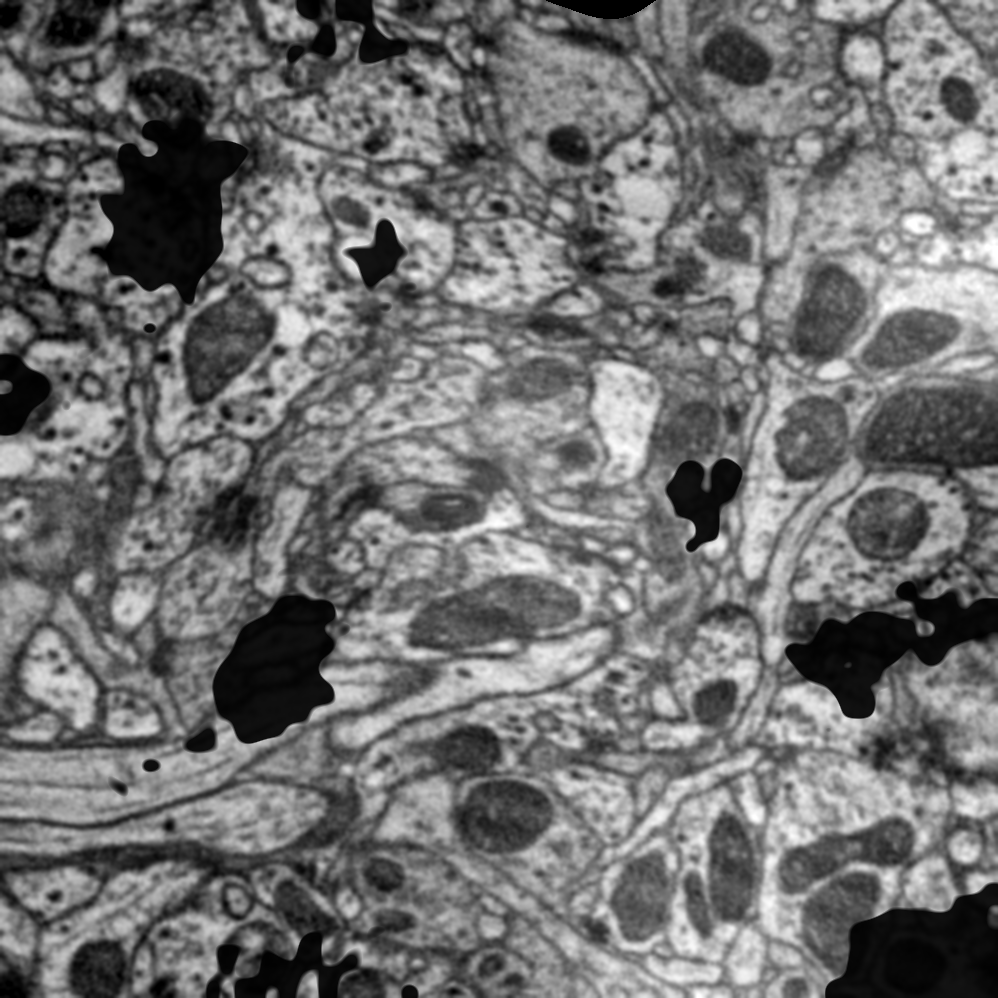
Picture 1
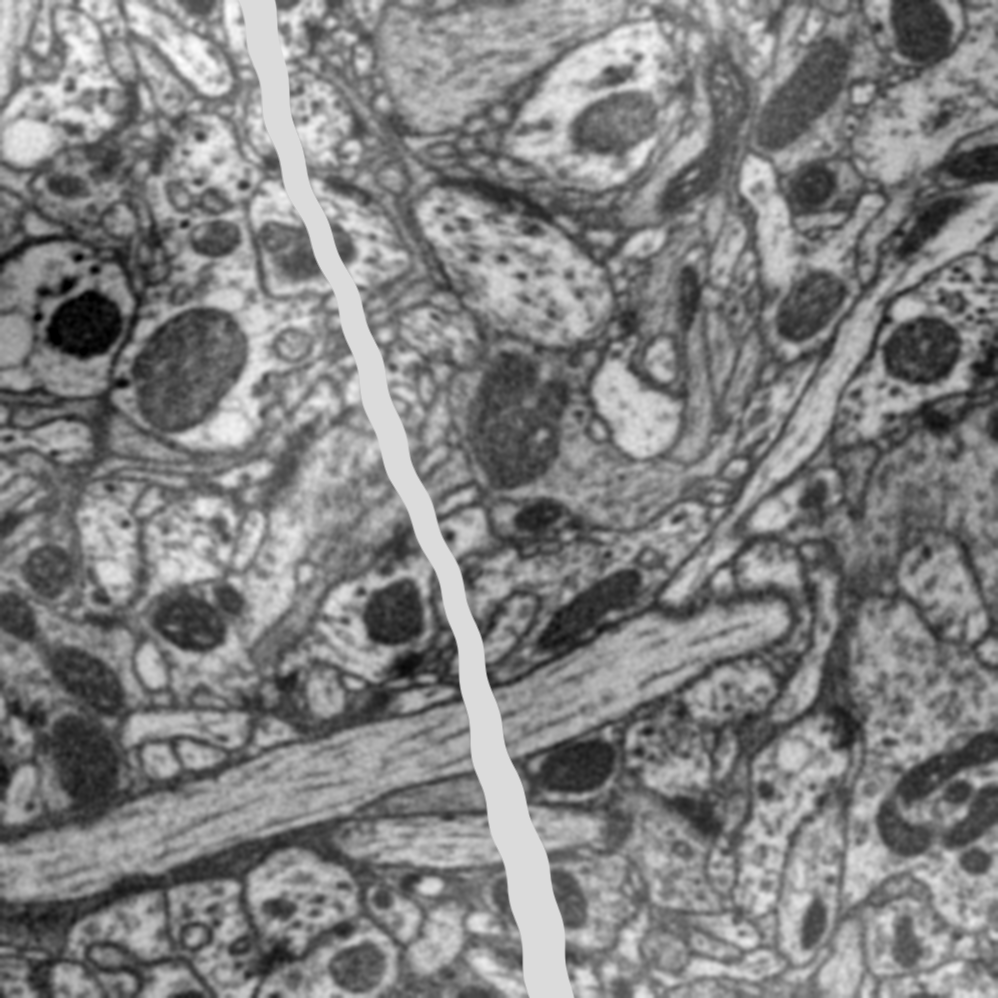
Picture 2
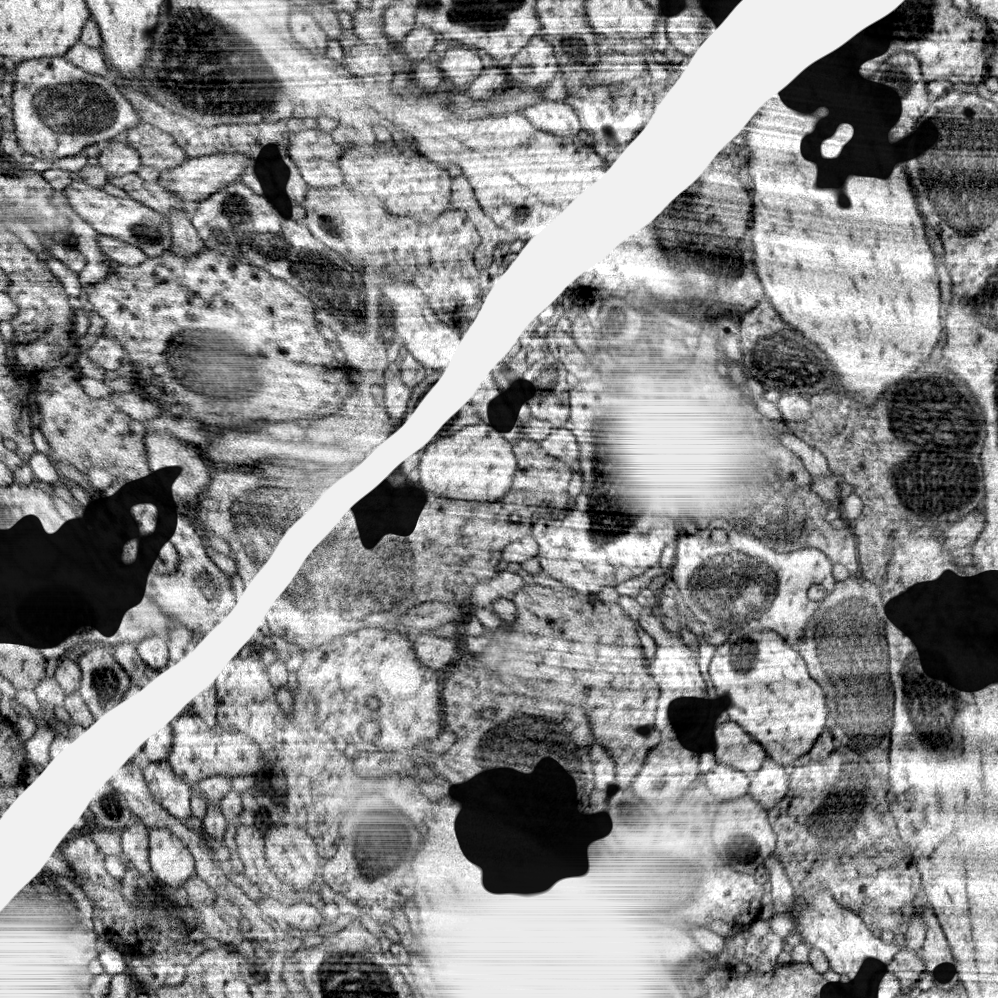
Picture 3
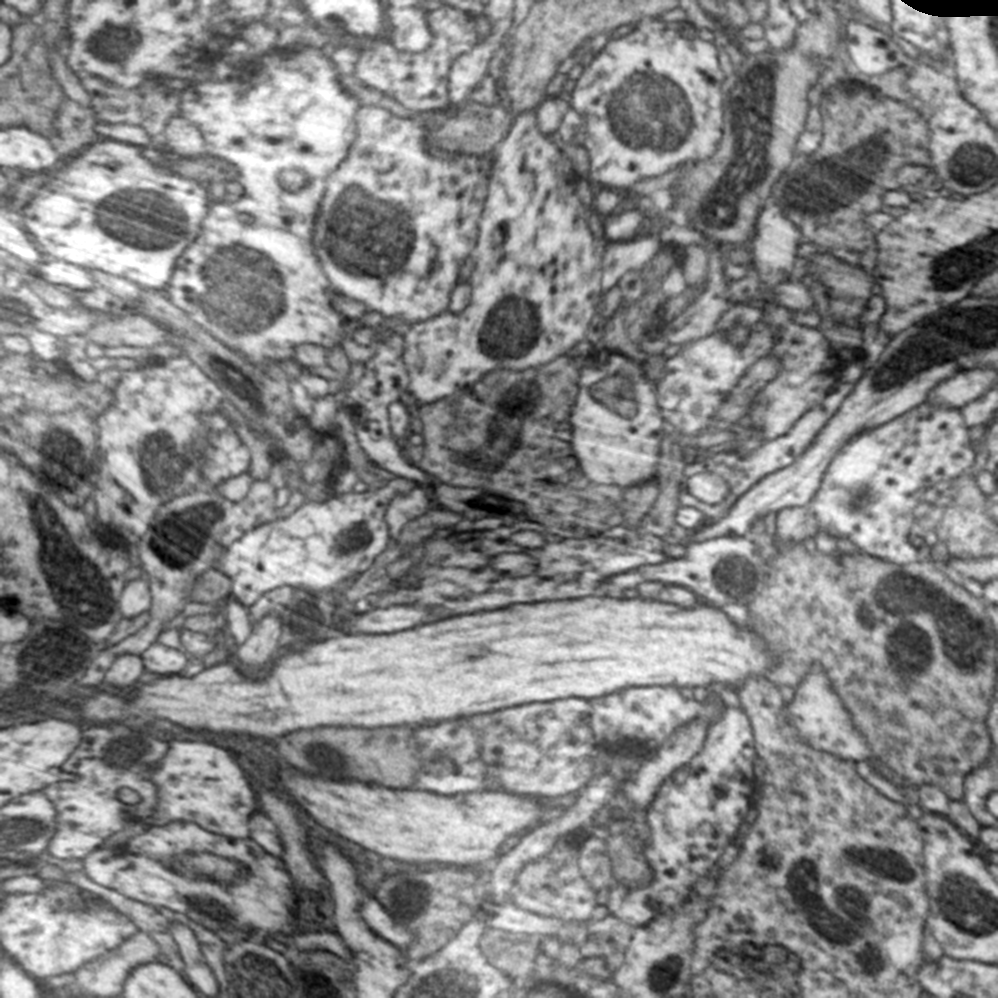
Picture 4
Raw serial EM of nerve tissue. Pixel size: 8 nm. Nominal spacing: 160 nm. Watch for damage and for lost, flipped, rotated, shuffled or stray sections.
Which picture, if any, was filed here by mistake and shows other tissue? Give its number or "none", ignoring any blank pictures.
3

